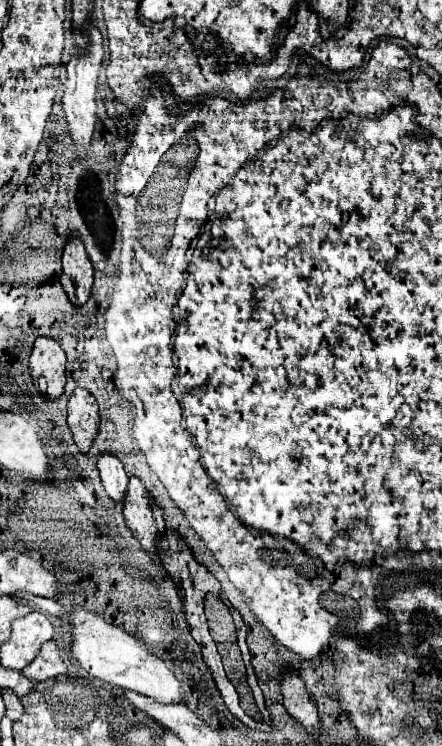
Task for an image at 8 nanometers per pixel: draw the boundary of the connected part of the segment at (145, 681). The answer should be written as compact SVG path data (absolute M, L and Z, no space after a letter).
M78 604L70 611L69 626L73 636L73 648L71 648L73 656L81 662L81 666L89 674L105 682L111 682L111 686L133 690L163 704L185 704L185 692L181 690L181 682L169 670L167 662L143 650L141 644L121 626L106 621L95 612Z

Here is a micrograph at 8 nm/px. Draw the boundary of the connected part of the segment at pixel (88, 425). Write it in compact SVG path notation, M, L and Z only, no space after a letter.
M85 388L73 390L67 406L67 424L81 452L87 452L91 446L91 440L97 434L99 408L97 408L97 400Z

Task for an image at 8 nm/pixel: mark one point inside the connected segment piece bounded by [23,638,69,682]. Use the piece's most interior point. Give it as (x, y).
(49, 663)

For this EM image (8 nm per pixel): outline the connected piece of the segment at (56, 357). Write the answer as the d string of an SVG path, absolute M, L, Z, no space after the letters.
M39 336L33 342L29 370L41 394L47 394L49 398L57 398L63 394L65 352L57 340Z

